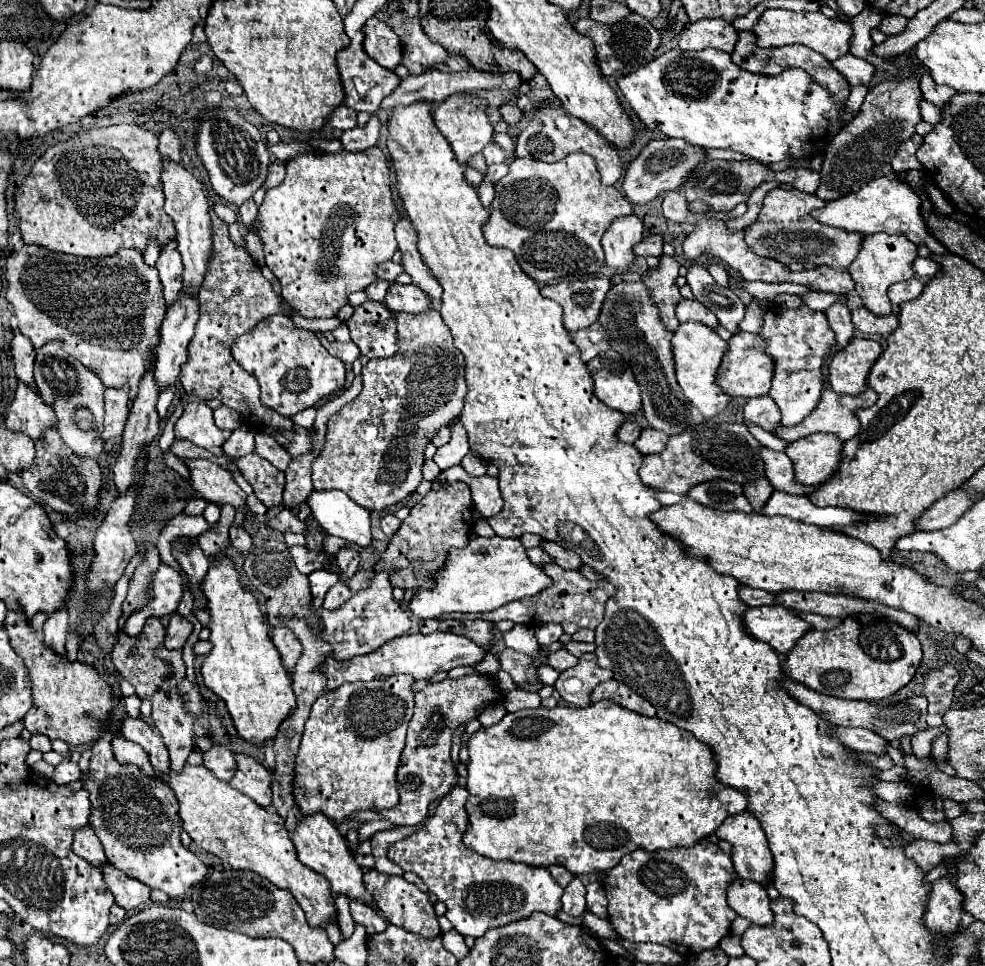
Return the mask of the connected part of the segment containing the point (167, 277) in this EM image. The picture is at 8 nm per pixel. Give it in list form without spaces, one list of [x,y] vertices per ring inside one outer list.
[[[168,241],[168,247],[162,249],[156,269],[160,271],[160,279],[164,285],[164,299],[168,305],[178,297],[178,291],[182,289],[182,261],[180,253],[176,249],[176,241]]]

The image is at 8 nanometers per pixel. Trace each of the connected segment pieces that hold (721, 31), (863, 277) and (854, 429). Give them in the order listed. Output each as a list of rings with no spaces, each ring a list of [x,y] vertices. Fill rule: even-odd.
[[[702,19],[696,23],[690,23],[678,39],[678,45],[682,51],[698,51],[698,49],[718,49],[724,53],[732,53],[732,47],[736,45],[738,31],[728,21],[716,21],[716,19]]]
[[[888,233],[866,235],[862,239],[858,257],[848,267],[848,273],[856,281],[856,291],[860,293],[860,297],[864,301],[864,307],[868,307],[876,315],[888,315],[888,313],[892,313],[892,305],[890,305],[890,299],[888,299],[886,291],[888,291],[888,287],[892,283],[910,279],[914,275],[912,261],[916,257],[918,257],[916,255],[916,245],[912,241],[908,241],[908,237],[888,235]]]
[[[824,389],[822,391],[822,399],[820,399],[820,405],[816,405],[816,409],[800,423],[800,425],[794,425],[794,427],[786,427],[786,425],[778,425],[776,429],[774,429],[774,437],[778,437],[778,439],[782,439],[782,441],[796,441],[796,439],[800,439],[800,437],[806,437],[806,435],[810,435],[810,433],[820,433],[820,431],[824,431],[824,433],[834,433],[840,441],[848,441],[848,439],[852,439],[856,433],[858,433],[858,429],[860,429],[860,421],[858,421],[858,417],[854,415],[854,411],[856,409],[862,409],[862,407],[870,407],[870,405],[874,405],[874,401],[876,401],[876,393],[872,391],[872,389],[866,389],[864,393],[860,393],[860,395],[840,395],[840,393],[834,393],[832,389]]]

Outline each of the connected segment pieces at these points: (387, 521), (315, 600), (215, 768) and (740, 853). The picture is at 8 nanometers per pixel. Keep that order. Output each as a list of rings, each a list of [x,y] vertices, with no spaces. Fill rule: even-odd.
[[[386,513],[386,515],[382,517],[382,521],[380,521],[380,527],[382,527],[382,531],[384,531],[386,535],[394,535],[396,529],[400,527],[400,521],[398,521],[392,513]]]
[[[324,569],[320,571],[314,571],[308,575],[308,581],[310,581],[310,593],[312,593],[312,605],[314,607],[322,607],[322,601],[324,601],[324,595],[328,593],[328,589],[332,585],[336,585],[340,581],[338,575],[334,573],[328,573]]]
[[[212,743],[212,747],[206,753],[202,753],[202,763],[208,771],[212,771],[224,783],[228,783],[234,777],[236,755],[226,745]]]
[[[746,809],[744,813],[728,817],[716,831],[718,839],[728,841],[732,845],[732,863],[742,879],[758,881],[760,885],[768,885],[768,871],[772,871],[772,853],[768,849],[768,841],[760,823]]]

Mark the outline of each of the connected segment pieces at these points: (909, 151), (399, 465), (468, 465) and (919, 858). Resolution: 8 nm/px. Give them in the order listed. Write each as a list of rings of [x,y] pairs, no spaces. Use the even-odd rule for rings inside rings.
[[[916,133],[912,135],[912,139],[904,141],[904,143],[898,147],[898,151],[896,151],[894,159],[892,159],[892,169],[894,169],[896,173],[910,171],[910,169],[922,169],[922,165],[920,165],[918,159],[916,159],[916,151],[918,151],[920,145],[922,145],[922,137],[916,135]]]
[[[432,307],[428,313],[396,313],[394,317],[400,353],[388,359],[370,359],[362,367],[362,393],[330,417],[324,451],[312,461],[314,489],[340,489],[350,495],[354,503],[370,511],[392,507],[416,491],[422,481],[424,451],[432,441],[432,433],[460,417],[466,397],[464,355],[454,347],[450,329],[442,321],[440,311]]]
[[[468,451],[468,455],[462,459],[462,467],[466,469],[466,473],[468,475],[472,475],[472,477],[480,477],[480,475],[484,475],[486,473],[486,469],[488,469],[488,465],[478,457],[478,453],[474,453],[474,451]]]
[[[918,839],[914,843],[910,843],[904,849],[904,855],[912,861],[916,861],[916,865],[920,867],[920,871],[928,873],[932,871],[936,865],[940,865],[940,861],[944,861],[946,857],[954,857],[962,853],[960,845],[956,845],[954,841],[950,843],[934,843],[934,841],[926,841],[926,839]]]

